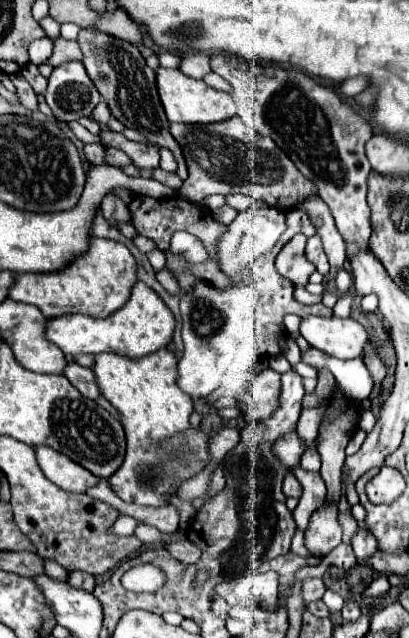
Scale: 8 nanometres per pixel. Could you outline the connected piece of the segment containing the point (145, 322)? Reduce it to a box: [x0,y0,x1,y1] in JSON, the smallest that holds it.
[45,282,175,358]

